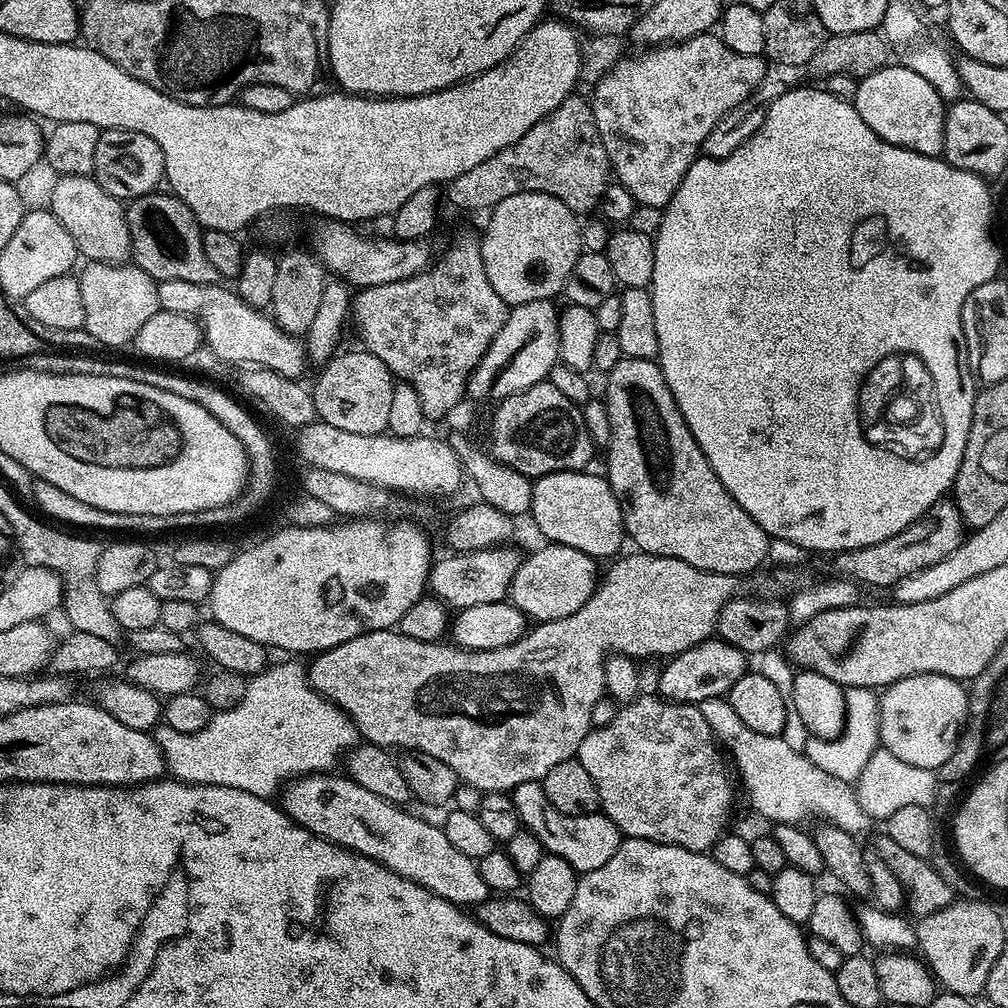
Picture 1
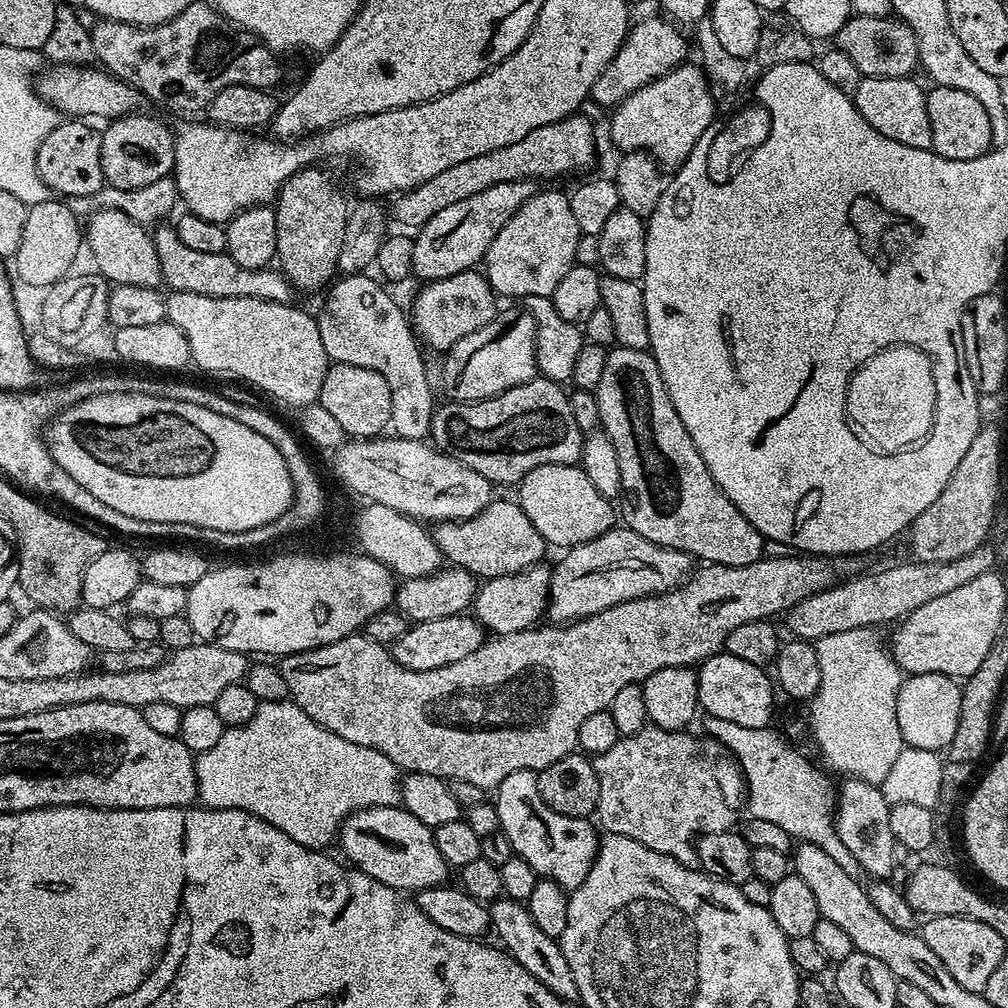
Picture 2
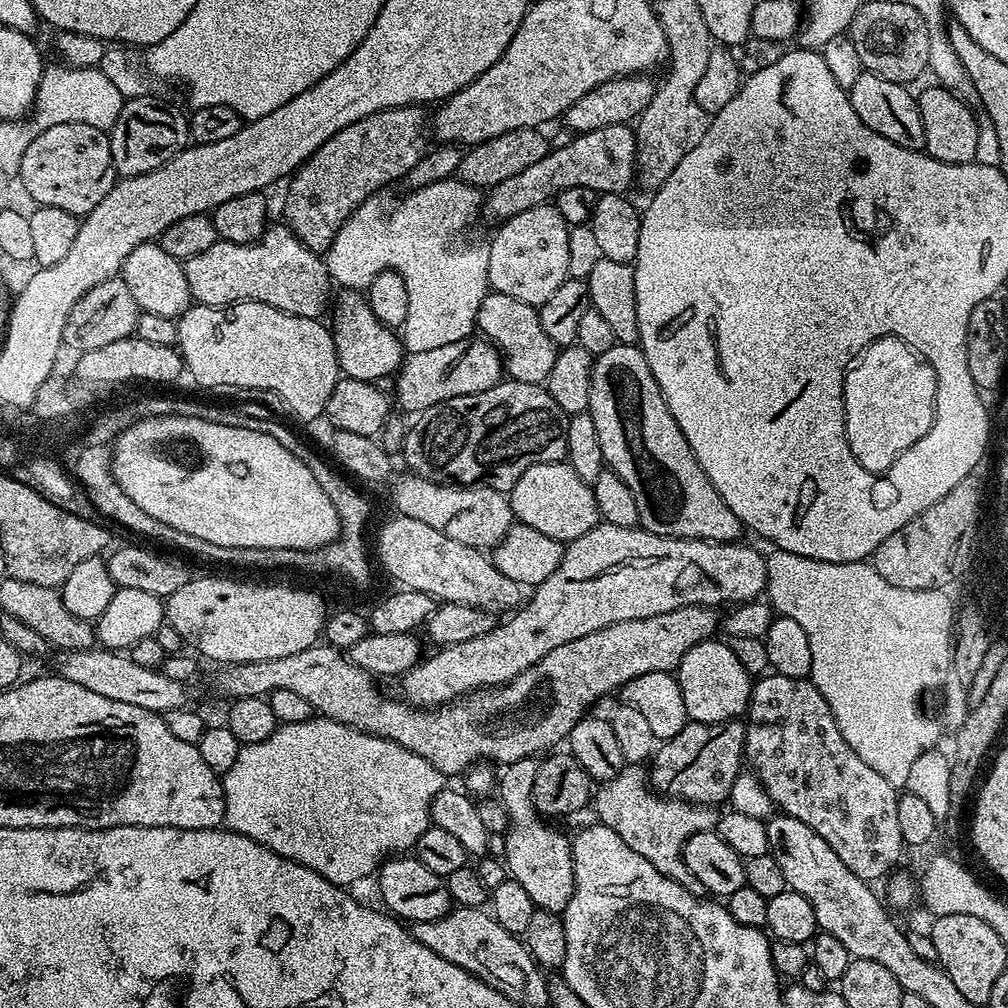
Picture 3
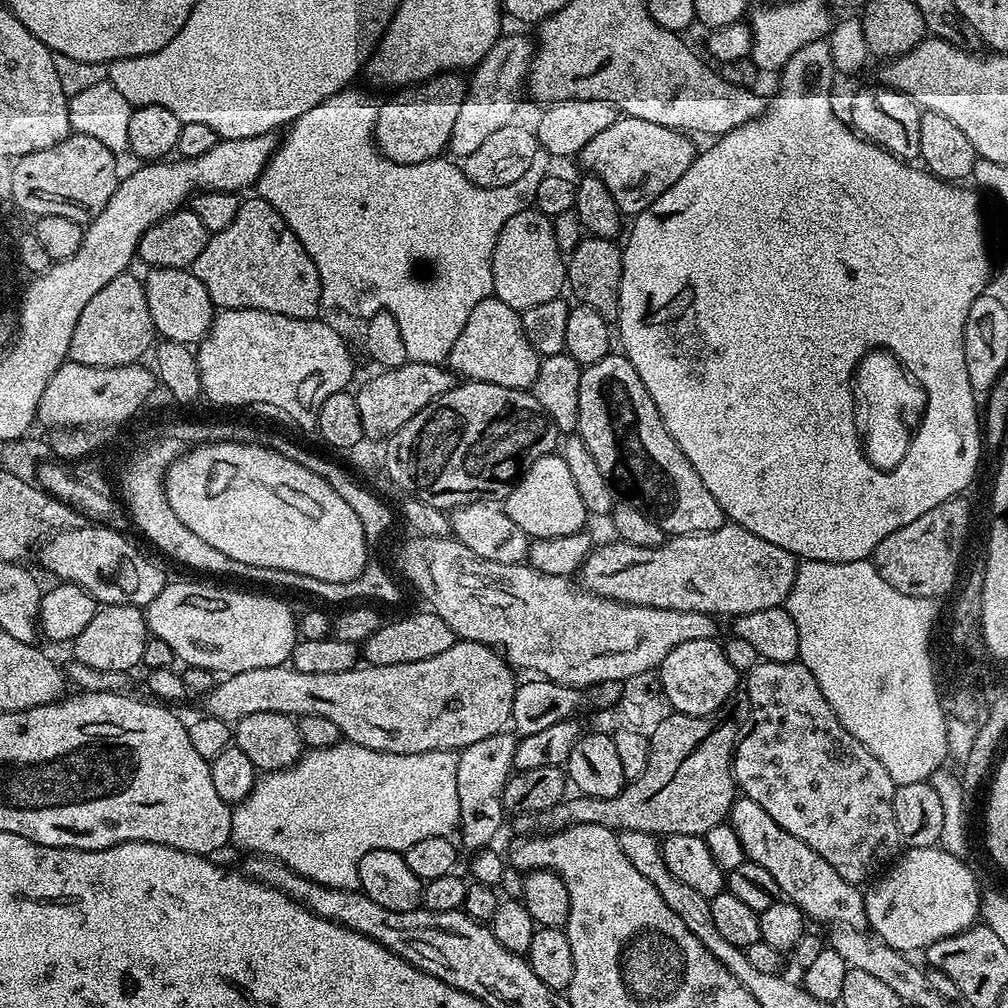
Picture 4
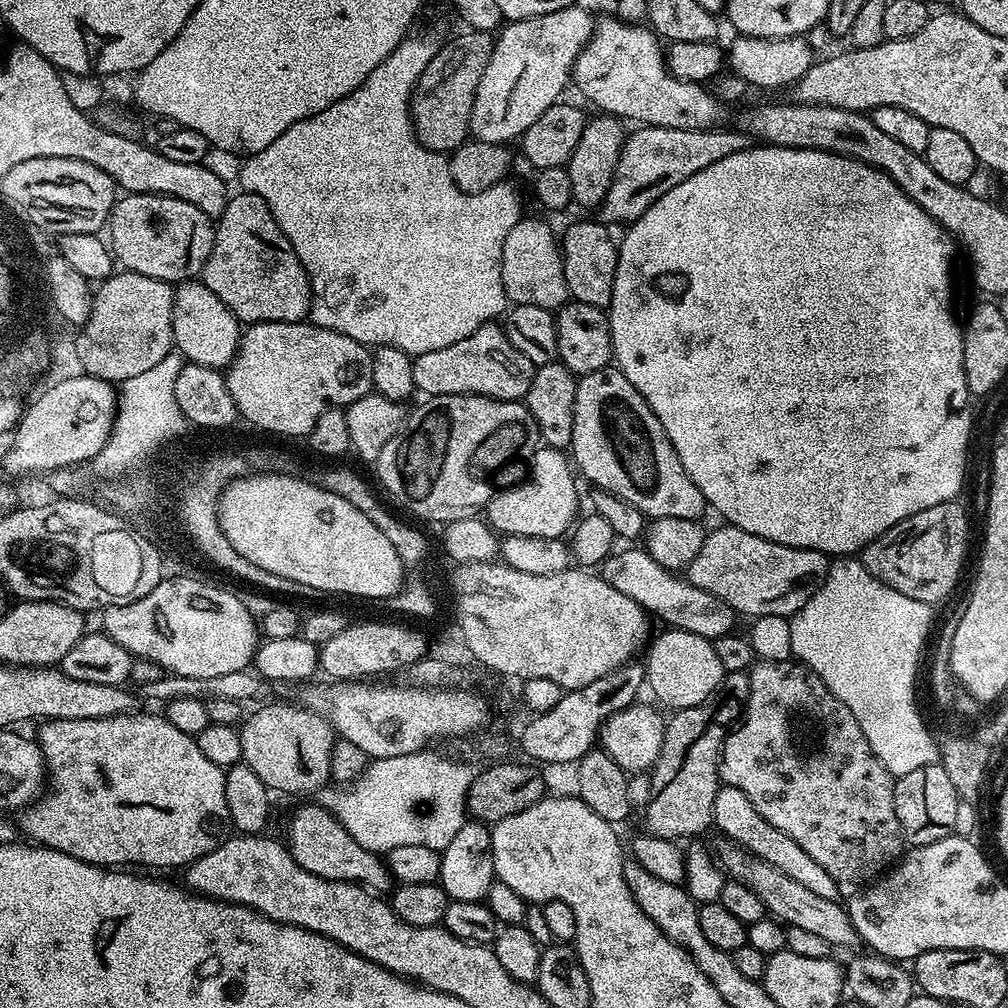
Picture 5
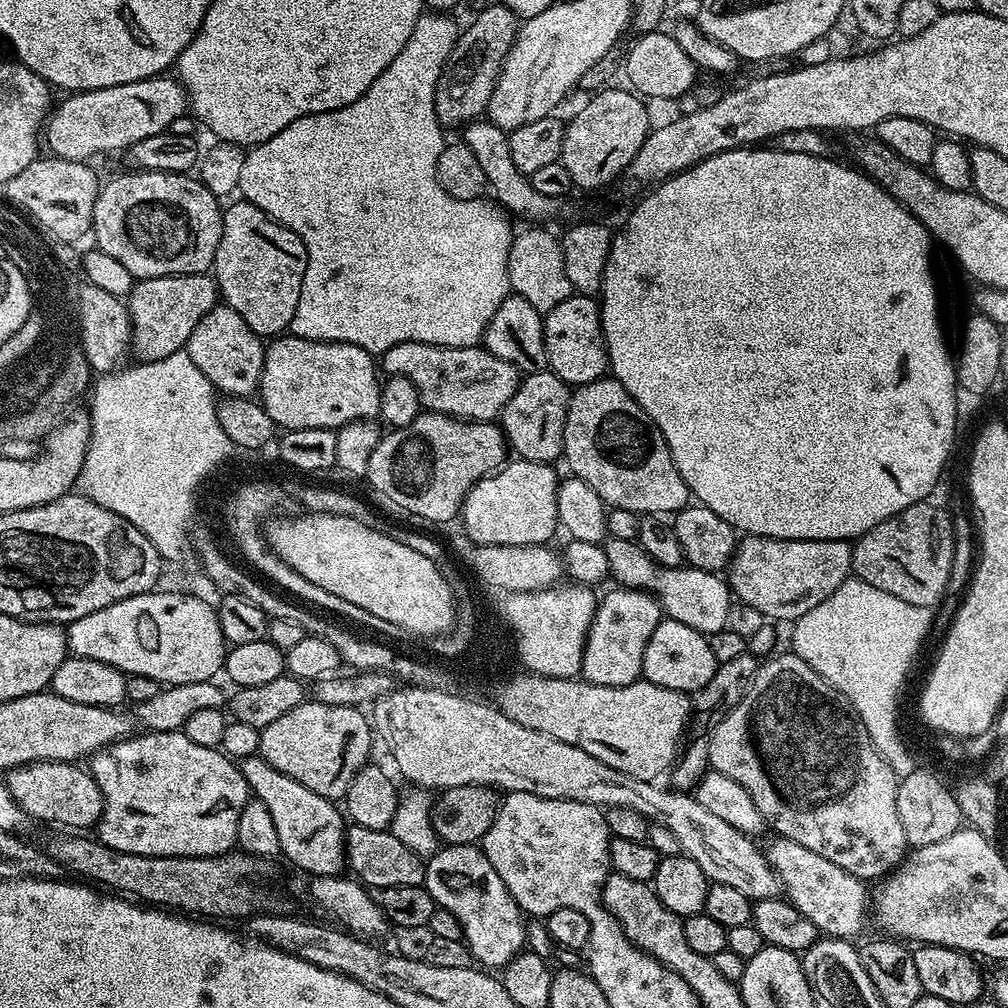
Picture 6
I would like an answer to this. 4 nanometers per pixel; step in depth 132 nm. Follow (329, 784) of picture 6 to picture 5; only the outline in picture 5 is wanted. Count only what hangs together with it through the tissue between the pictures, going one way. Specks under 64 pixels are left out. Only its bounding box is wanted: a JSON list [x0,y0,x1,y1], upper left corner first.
[239,704,338,794]

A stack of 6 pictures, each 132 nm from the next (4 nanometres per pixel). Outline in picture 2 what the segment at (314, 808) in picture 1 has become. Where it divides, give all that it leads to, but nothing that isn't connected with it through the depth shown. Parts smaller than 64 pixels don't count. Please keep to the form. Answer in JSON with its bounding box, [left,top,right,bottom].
[338,806,579,1001]

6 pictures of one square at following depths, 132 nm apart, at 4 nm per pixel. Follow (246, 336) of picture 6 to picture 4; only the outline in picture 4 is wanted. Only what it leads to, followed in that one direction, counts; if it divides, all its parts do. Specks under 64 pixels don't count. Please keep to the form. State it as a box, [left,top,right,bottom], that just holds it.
[143,268,214,346]

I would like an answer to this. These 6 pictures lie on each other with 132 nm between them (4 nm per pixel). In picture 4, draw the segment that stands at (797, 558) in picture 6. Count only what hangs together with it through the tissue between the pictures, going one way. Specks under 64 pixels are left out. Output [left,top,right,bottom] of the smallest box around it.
[578,522,797,618]

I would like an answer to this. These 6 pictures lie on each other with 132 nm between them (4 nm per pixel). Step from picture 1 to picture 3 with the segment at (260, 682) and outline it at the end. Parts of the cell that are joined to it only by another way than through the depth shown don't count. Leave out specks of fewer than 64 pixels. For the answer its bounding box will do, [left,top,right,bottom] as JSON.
[223,718,446,886]

